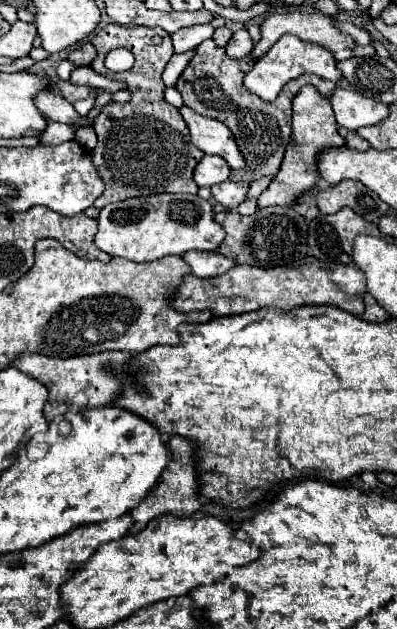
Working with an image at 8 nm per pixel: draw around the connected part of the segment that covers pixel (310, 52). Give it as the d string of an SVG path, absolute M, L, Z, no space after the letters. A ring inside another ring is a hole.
M284 34L272 48L270 52L266 52L254 66L252 70L246 74L244 78L244 86L260 96L262 100L266 102L272 102L278 92L282 90L282 86L288 82L288 80L294 80L298 78L300 74L306 74L306 72L312 72L312 74L318 74L326 80L340 80L342 78L342 72L336 68L336 58L332 56L332 52L324 46L318 46L318 44L310 44L310 42L304 42L300 40L298 36L294 34Z

